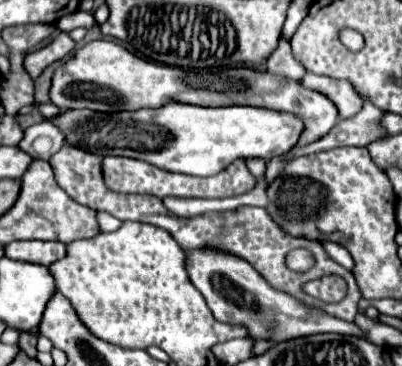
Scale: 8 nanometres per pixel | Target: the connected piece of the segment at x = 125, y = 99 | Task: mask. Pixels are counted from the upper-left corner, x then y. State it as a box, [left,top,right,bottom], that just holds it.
[49,40,337,146]

